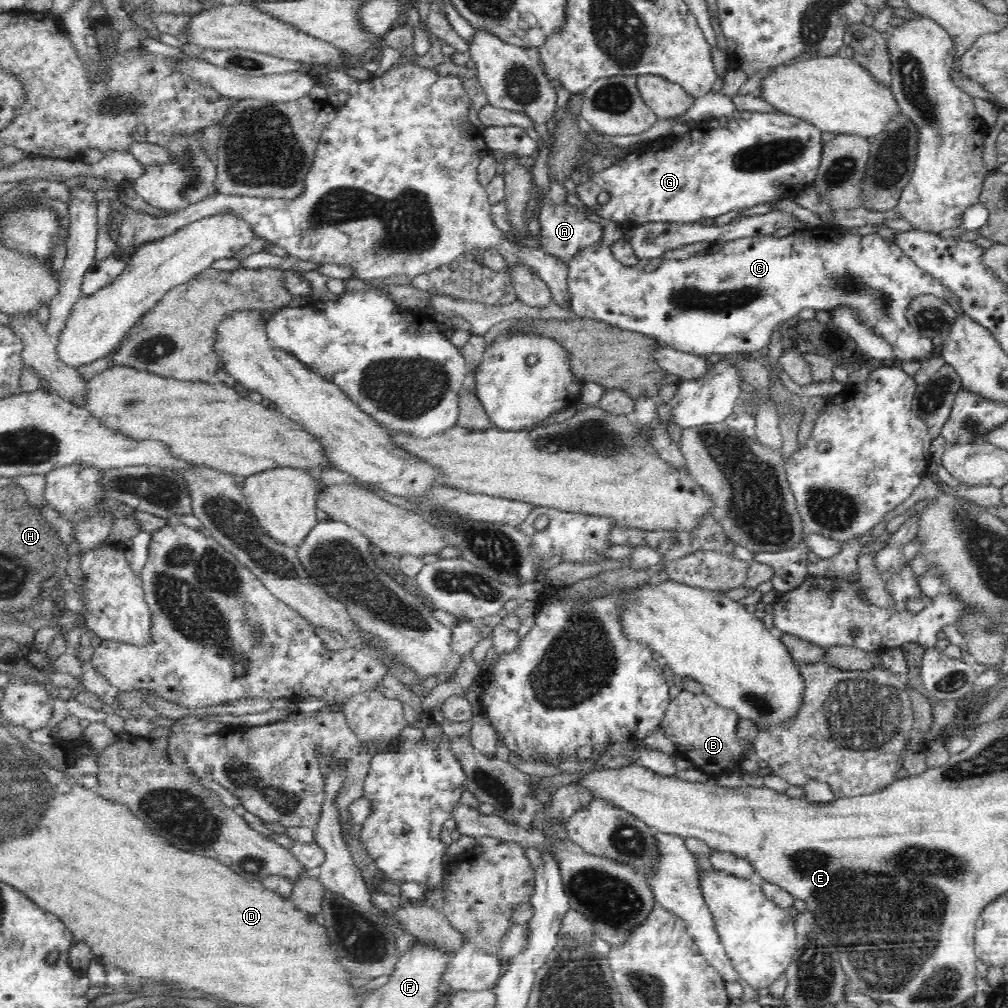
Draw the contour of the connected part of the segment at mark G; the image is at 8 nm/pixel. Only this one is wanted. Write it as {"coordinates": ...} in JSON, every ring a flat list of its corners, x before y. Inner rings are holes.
{"coordinates":[[778,109,768,112,750,112,748,110,740,112,734,110,726,116,699,122,698,128,689,130,688,133,682,134,682,136,670,134,628,150,612,166,606,169,599,168,596,174,592,174,592,176,584,177,584,179,580,180,579,184,576,185,576,192,580,200,586,204,590,211,593,211,596,215,604,219,619,222,622,226,622,231,628,231,632,227,636,228,647,222,696,223,703,218,716,218,716,216,732,212,732,210,754,208,754,206,760,206,760,204,773,204,773,202,784,200,784,198,794,199,798,192,802,192,802,189,812,184,812,180,814,180,817,175,824,150,822,134,824,134,824,132,819,126,806,121,806,119,802,117,796,117,796,115,785,113],[601,193,607,193,609,195,608,200,605,203,599,201,599,195]]}

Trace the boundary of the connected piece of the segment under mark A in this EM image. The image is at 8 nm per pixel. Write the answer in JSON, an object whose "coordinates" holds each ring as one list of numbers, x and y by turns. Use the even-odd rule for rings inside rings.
{"coordinates":[[546,203,539,209,538,220,541,226,539,248,558,257,560,261,567,263,581,248,602,241,604,226,600,222,590,220,579,206]]}

